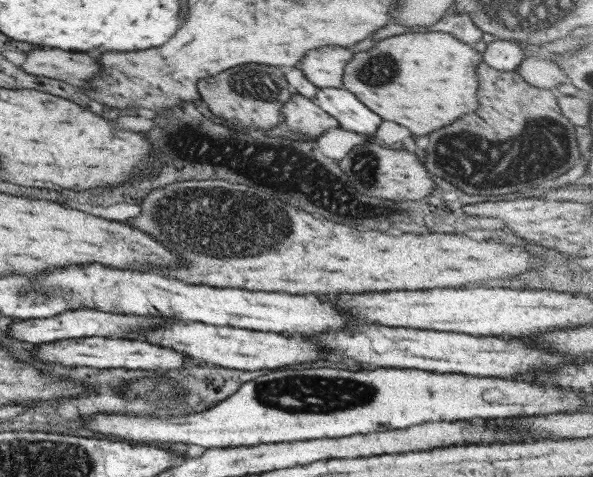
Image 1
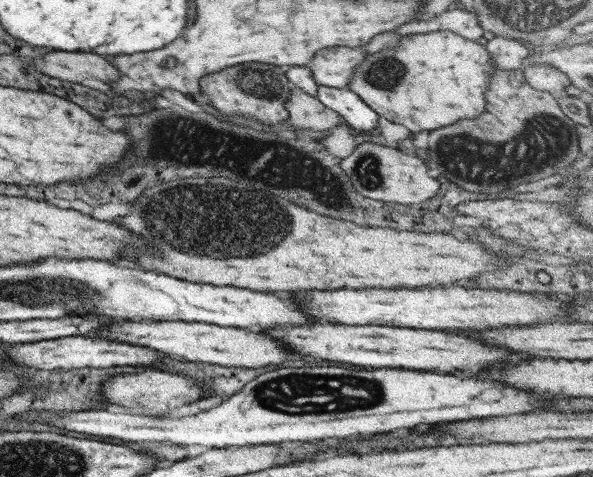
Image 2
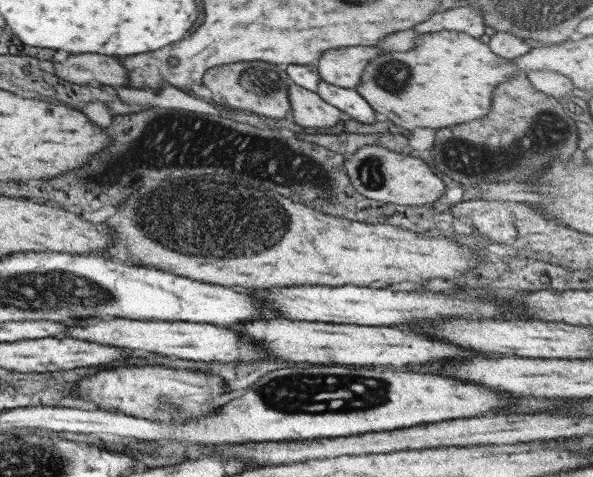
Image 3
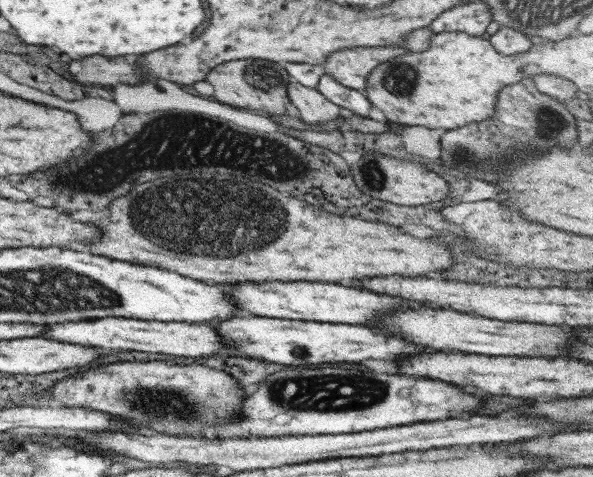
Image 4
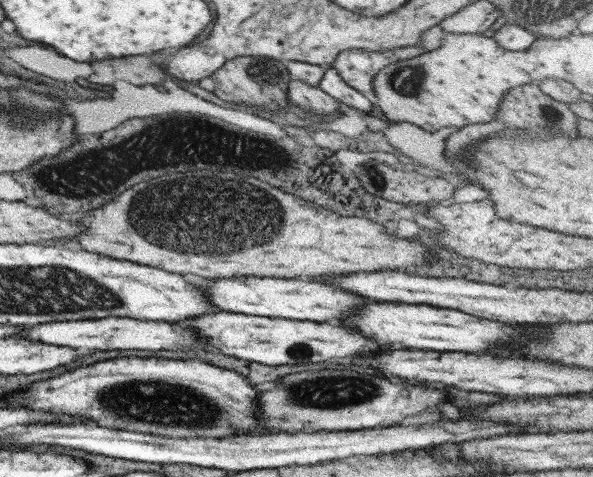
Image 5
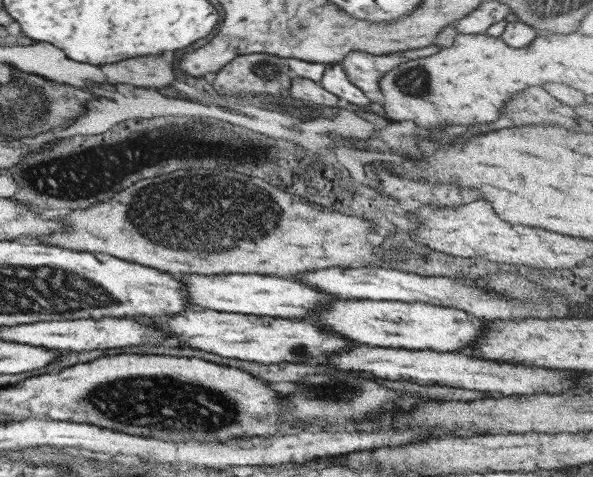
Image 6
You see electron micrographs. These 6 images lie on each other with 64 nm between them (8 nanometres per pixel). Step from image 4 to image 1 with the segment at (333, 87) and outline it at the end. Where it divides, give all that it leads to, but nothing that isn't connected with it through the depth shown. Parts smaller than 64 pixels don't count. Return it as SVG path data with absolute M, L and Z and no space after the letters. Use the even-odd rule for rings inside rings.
M344 88L318 89L314 98L317 104L341 124L340 127L353 133L374 136L382 118L368 110L354 93Z

